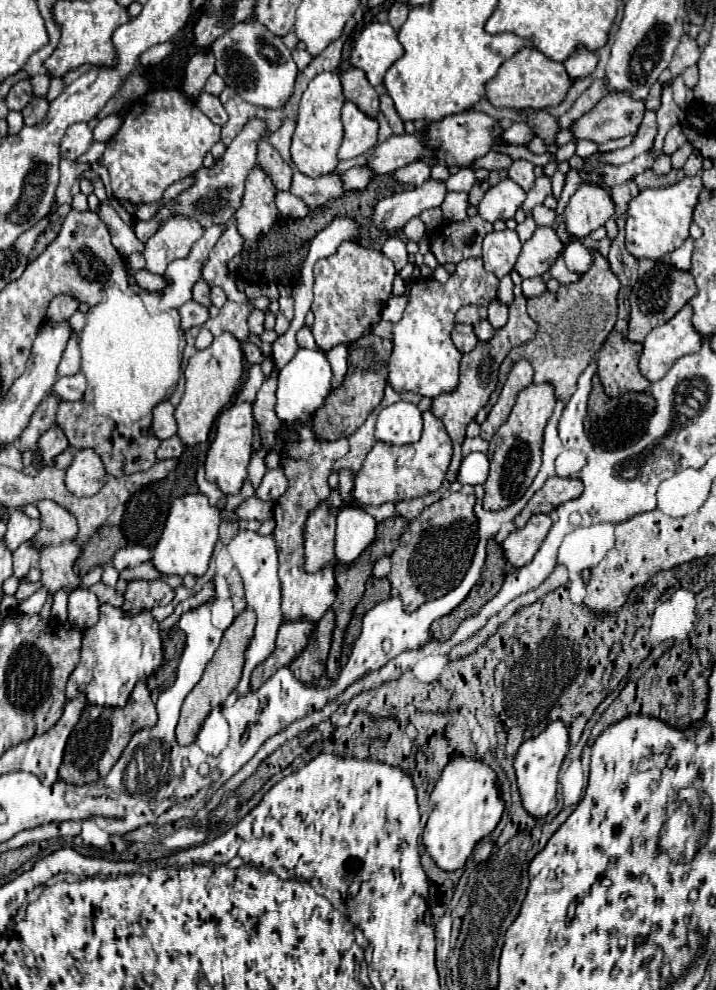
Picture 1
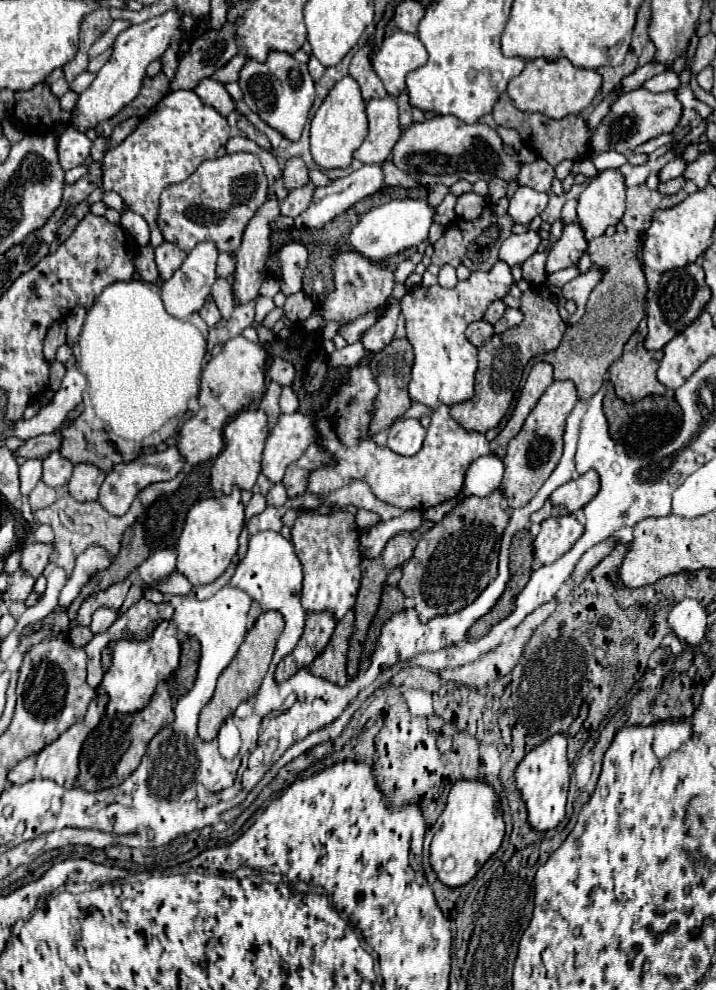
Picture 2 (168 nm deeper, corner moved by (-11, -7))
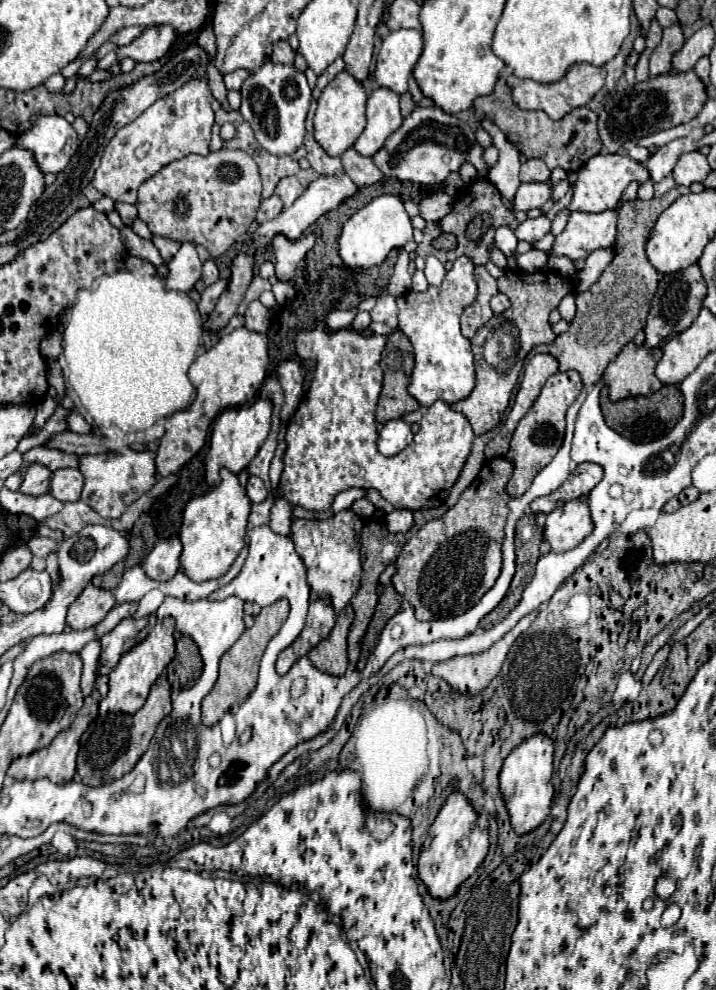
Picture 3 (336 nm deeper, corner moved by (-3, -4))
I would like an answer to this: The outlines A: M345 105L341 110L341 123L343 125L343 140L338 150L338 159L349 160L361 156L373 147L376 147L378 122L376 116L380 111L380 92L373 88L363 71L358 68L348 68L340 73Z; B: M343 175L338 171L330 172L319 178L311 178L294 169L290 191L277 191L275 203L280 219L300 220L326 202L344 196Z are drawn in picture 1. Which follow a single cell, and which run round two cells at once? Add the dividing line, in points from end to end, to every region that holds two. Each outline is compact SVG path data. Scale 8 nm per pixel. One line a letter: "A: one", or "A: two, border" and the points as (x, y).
A: two, border (346, 101), (352, 101), (369, 117), (375, 117)
B: two, border (289, 192), (297, 195), (311, 209)

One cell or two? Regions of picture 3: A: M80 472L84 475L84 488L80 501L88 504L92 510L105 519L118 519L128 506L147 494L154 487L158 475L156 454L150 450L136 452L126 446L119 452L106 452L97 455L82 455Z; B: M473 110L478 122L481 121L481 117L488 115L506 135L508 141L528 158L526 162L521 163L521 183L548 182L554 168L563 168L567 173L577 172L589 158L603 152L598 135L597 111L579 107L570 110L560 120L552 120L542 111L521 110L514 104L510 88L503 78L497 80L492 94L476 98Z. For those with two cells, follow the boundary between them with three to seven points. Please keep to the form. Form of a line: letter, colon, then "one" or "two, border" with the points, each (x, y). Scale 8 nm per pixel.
A: one
B: two, border (528, 159), (538, 157), (551, 170)

